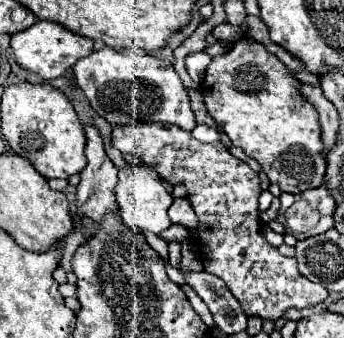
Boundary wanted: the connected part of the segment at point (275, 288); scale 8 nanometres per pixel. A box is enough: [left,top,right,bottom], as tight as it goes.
[113,122,327,320]

